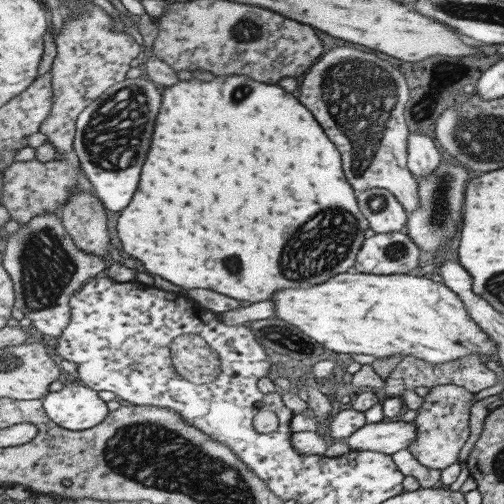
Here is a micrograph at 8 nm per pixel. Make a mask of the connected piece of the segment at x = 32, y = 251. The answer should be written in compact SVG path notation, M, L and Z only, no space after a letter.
M46 212L43 216L34 218L29 224L21 225L15 234L9 234L6 243L4 260L7 272L14 280L17 306L24 318L32 322L32 326L48 338L60 339L63 332L71 323L70 301L75 294L82 291L85 283L101 274L107 267L106 259L90 252L85 252L78 247L73 237L64 227L61 214Z

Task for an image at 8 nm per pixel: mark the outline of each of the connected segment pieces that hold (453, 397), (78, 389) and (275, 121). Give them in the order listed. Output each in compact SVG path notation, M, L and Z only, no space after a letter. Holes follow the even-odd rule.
M444 384L431 387L422 399L422 404L416 409L417 415L412 420L417 429L415 440L406 449L419 464L430 469L441 470L458 460L459 449L467 441L470 432L469 413L471 406L476 403L475 396L463 387Z
M68 382L63 390L50 391L43 401L49 418L71 431L98 427L110 415L105 400L83 383Z
M221 76L213 82L179 82L165 90L163 112L159 114L159 128L155 128L155 148L151 148L151 156L147 156L147 164L143 168L143 188L139 188L139 196L135 196L131 208L120 212L121 218L116 222L115 228L123 249L133 258L141 260L151 275L157 274L187 291L192 288L208 288L235 300L253 304L269 301L279 290L309 288L325 282L335 274L347 272L354 266L356 255L365 241L363 234L368 228L368 222L361 213L358 204L355 204L351 185L341 172L339 151L291 92L285 92L281 86L261 84L247 76ZM315 218L327 230L311 230ZM305 226L309 226L309 230L303 236Z

